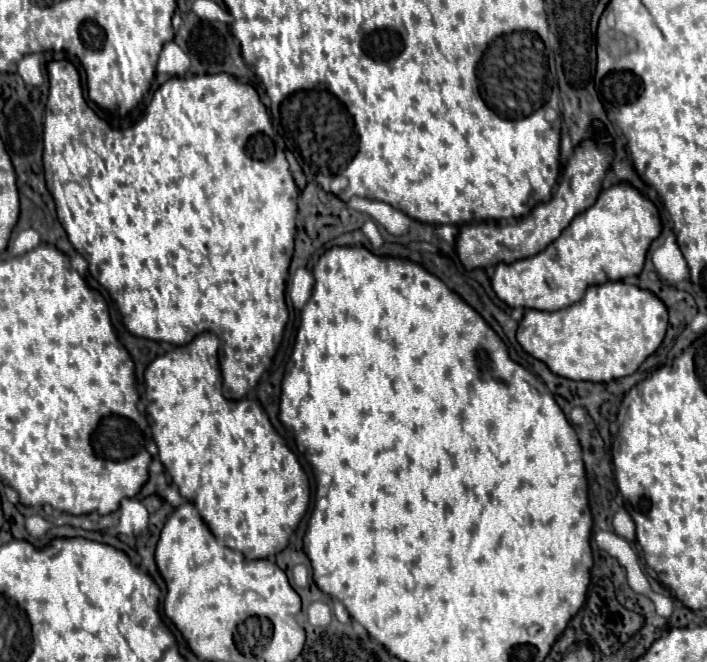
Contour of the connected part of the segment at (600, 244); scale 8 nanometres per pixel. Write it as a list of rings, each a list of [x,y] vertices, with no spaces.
[[[618,182],[602,190],[598,202],[578,214],[548,248],[512,264],[498,264],[492,276],[492,288],[498,298],[512,308],[562,310],[580,300],[588,286],[638,276],[652,240],[656,240],[660,232],[662,222],[656,204],[642,196],[632,184]]]

